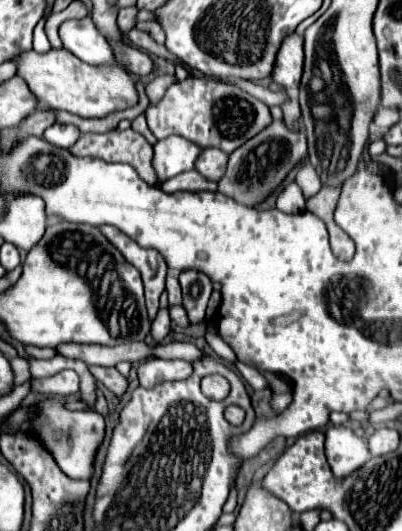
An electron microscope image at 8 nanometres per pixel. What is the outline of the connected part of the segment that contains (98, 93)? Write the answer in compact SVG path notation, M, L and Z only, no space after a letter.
M50 48L46 54L38 54L34 50L24 52L18 60L18 72L30 92L44 104L54 110L66 110L78 114L82 118L104 118L114 110L130 108L138 102L138 94L134 90L134 82L130 74L116 64L102 64L102 68L86 64L76 56L70 56L66 50Z

